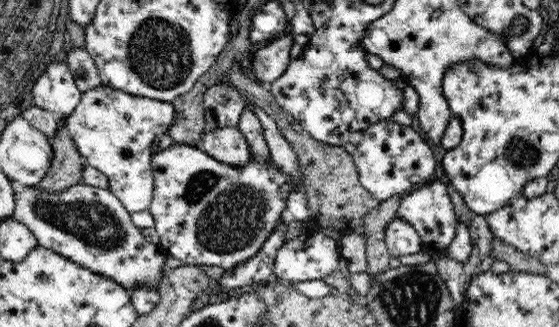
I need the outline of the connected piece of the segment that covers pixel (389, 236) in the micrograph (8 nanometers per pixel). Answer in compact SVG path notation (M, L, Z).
M399 216L391 220L382 236L392 256L413 255L421 251L422 241L419 233Z

